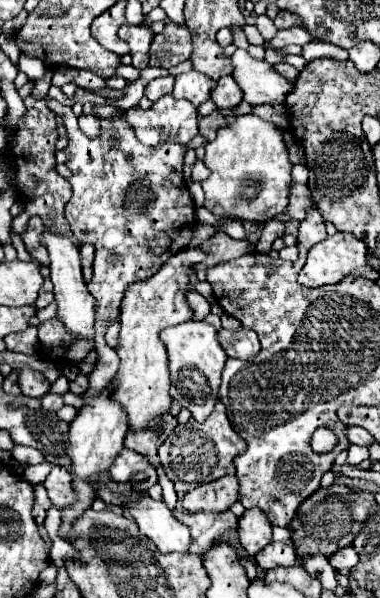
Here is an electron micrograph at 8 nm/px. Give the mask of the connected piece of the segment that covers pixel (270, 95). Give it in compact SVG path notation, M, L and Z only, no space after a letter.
M236 49L230 59L234 65L232 77L244 91L242 99L246 103L250 105L262 105L272 101L284 103L286 93L290 93L292 89L292 83L278 75L270 63L252 59L244 49Z

